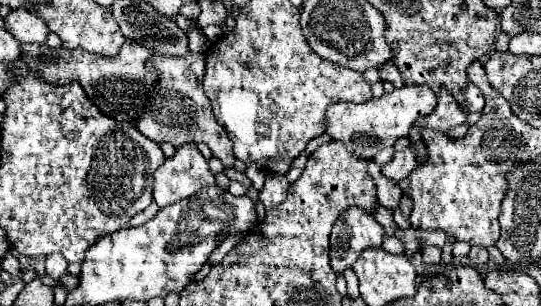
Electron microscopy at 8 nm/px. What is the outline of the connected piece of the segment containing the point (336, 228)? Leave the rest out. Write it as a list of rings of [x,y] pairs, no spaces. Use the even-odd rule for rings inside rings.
[[[357,205],[345,209],[339,221],[331,229],[331,267],[335,273],[343,273],[355,263],[359,253],[367,247],[381,247],[385,229],[375,221],[375,215]]]

